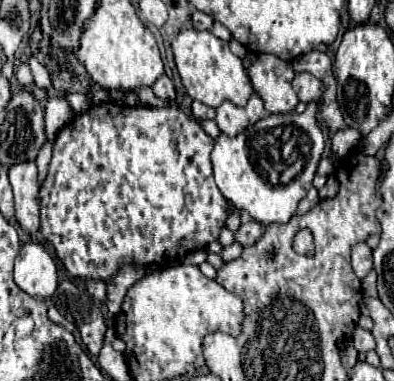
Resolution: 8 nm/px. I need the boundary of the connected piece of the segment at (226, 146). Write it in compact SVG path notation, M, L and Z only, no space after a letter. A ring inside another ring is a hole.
M309 103L301 115L295 111L265 115L263 121L247 127L237 137L227 137L225 133L219 135L211 153L215 183L225 199L255 221L263 225L287 223L311 187L323 147L325 139L317 125L315 103ZM251 145L265 145L265 155L251 151Z

